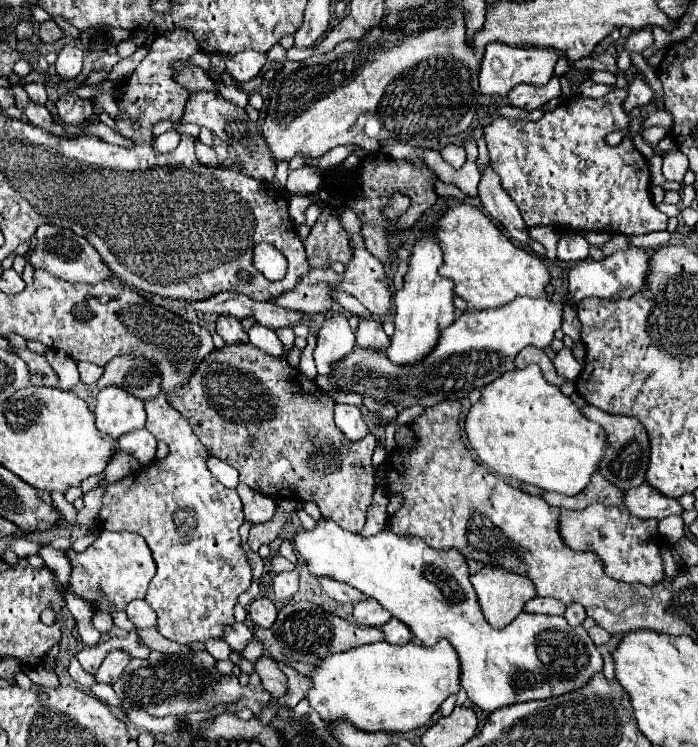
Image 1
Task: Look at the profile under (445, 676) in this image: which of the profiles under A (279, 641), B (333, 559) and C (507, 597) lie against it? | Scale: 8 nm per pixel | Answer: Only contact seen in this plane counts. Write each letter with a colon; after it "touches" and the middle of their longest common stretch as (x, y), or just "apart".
A: touches (342, 651)
B: touches (454, 651)
C: apart

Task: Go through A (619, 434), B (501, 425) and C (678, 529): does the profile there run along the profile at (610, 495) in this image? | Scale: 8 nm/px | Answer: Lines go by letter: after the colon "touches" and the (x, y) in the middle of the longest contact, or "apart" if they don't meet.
A: touches (610, 482)
B: touches (572, 495)
C: apart

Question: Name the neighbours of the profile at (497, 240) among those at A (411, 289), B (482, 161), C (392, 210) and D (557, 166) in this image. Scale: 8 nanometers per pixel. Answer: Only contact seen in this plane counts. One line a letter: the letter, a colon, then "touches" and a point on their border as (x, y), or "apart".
A: touches (442, 264)
B: apart
C: apart
D: apart

